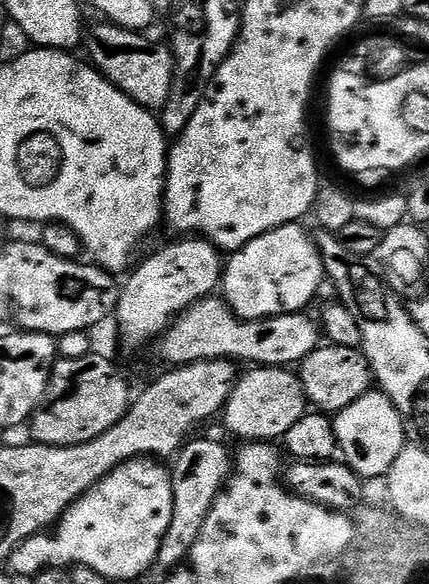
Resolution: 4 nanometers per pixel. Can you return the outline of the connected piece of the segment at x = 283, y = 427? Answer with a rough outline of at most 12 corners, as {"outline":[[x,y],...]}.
{"outline":[[286,367],[240,374],[221,420],[239,441],[279,441],[308,414]]}

